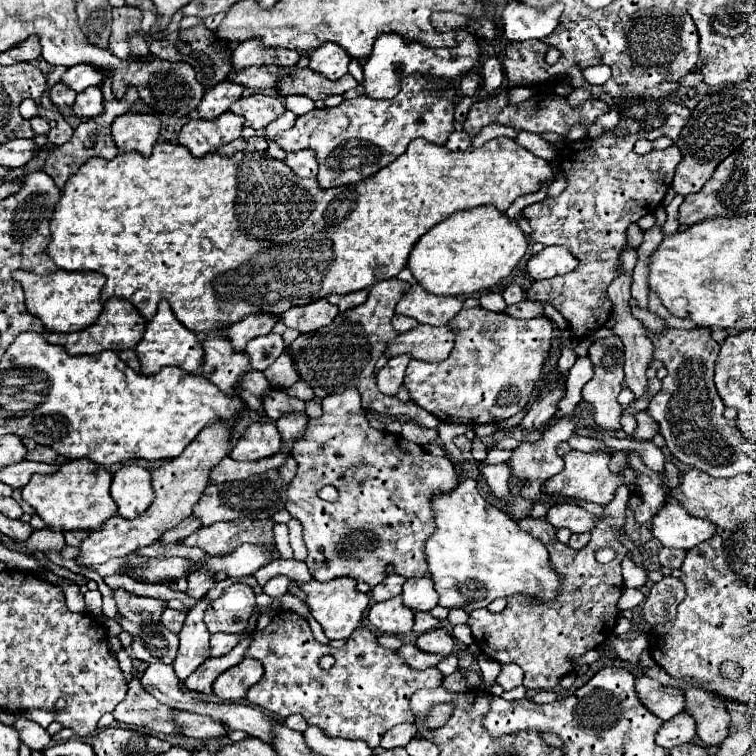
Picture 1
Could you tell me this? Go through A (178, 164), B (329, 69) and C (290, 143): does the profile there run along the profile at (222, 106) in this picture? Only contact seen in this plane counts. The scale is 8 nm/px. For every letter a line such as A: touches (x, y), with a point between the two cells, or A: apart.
A: apart
B: apart
C: apart

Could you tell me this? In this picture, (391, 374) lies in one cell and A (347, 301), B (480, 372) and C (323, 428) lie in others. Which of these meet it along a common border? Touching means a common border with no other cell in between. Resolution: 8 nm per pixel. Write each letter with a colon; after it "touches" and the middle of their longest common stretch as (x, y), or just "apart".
A: apart
B: touches (405, 372)
C: apart

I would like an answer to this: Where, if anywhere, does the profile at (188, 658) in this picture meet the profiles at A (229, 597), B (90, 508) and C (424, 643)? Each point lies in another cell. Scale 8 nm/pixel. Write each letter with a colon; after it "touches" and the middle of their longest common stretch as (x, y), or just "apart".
A: touches (204, 620)
B: apart
C: apart

